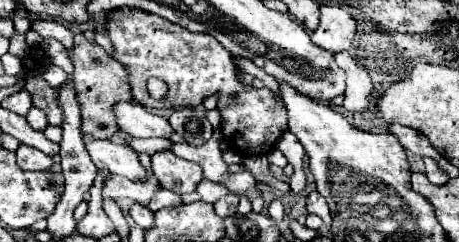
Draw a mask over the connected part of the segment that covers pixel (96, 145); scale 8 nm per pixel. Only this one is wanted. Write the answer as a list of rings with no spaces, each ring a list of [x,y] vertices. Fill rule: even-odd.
[[[84,135],[82,141],[98,169],[108,169],[110,173],[124,175],[128,179],[140,179],[146,175],[144,167],[138,161],[138,155],[132,147],[122,145],[122,143],[102,141],[92,135]]]

